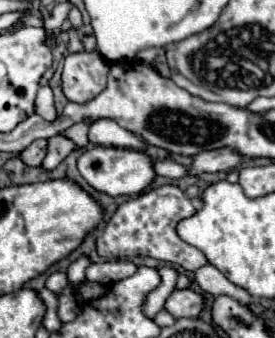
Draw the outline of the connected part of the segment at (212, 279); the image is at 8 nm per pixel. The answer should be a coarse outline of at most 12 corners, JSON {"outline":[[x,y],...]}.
{"outline":[[202,266],[194,280],[208,294],[228,294],[244,304],[254,298],[216,266]]}

